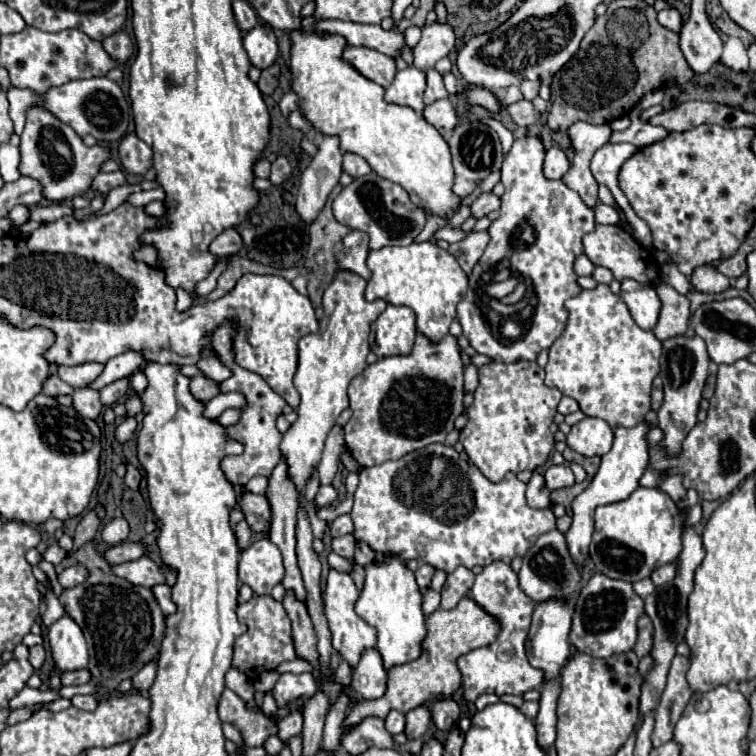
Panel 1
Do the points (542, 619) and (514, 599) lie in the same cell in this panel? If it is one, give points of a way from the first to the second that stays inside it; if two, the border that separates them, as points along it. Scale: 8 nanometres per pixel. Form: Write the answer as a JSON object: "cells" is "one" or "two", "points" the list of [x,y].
{"cells":"two","points":[[536,603],[528,638],[525,642],[525,652],[530,665],[544,672],[545,680]]}

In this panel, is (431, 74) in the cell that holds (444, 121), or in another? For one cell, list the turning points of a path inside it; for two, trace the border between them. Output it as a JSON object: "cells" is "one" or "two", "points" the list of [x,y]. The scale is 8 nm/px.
{"cells":"two","points":[[425,105],[431,105],[432,103],[435,103],[438,99],[450,97]]}

